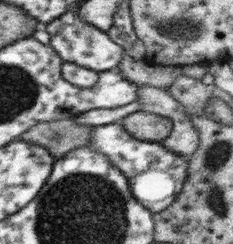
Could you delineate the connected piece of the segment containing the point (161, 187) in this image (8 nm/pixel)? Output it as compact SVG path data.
M120 122L94 126L90 138L88 147L104 152L108 160L122 170L122 174L129 179L130 191L144 207L153 213L160 213L176 201L188 177L188 157L168 150L162 142L138 140L137 137L130 135Z

